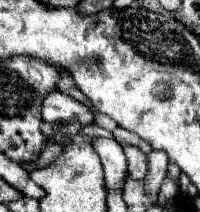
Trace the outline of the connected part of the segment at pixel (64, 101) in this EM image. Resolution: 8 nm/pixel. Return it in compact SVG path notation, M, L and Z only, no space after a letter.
M53 93L45 99L43 103L43 117L49 123L55 121L77 121L81 125L91 125L93 123L93 111L83 105L81 101L75 101L69 95L63 93Z

